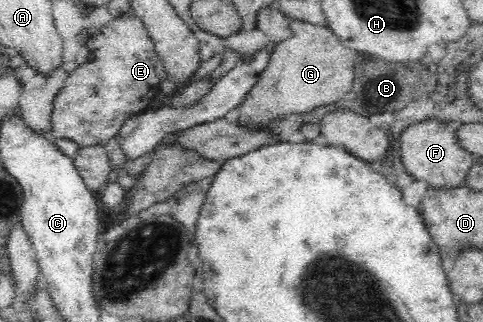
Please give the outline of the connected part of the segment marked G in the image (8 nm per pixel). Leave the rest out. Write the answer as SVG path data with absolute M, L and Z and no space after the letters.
M289 17L291 37L277 43L270 54L267 67L257 77L256 84L238 105L239 126L261 125L271 119L303 114L321 105L337 103L352 89L353 67L358 52L347 48L327 26L313 25L296 17Z

